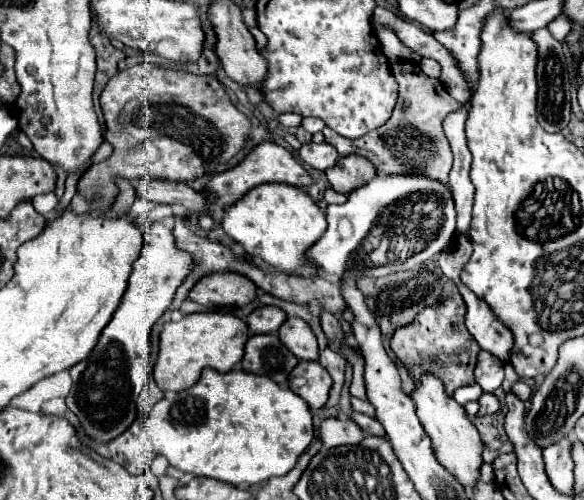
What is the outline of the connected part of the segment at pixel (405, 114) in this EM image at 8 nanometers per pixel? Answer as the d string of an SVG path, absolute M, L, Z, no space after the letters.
M405 60L391 64L391 70L399 82L399 100L393 108L391 118L371 134L365 134L357 140L341 138L335 130L325 128L325 140L337 148L341 156L357 154L373 162L379 176L389 174L417 174L427 176L431 180L437 180L441 184L449 182L449 170L453 164L453 154L449 140L443 132L443 120L447 114L459 110L463 104L453 100L445 86L441 86L441 80L435 80L427 74L423 74L421 66L417 62Z

